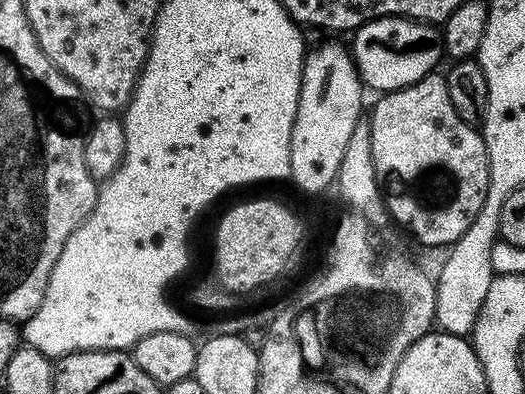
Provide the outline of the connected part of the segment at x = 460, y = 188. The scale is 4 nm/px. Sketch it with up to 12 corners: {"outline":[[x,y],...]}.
{"outline":[[439,72],[369,110],[385,206],[454,247],[485,202],[482,133]]}

